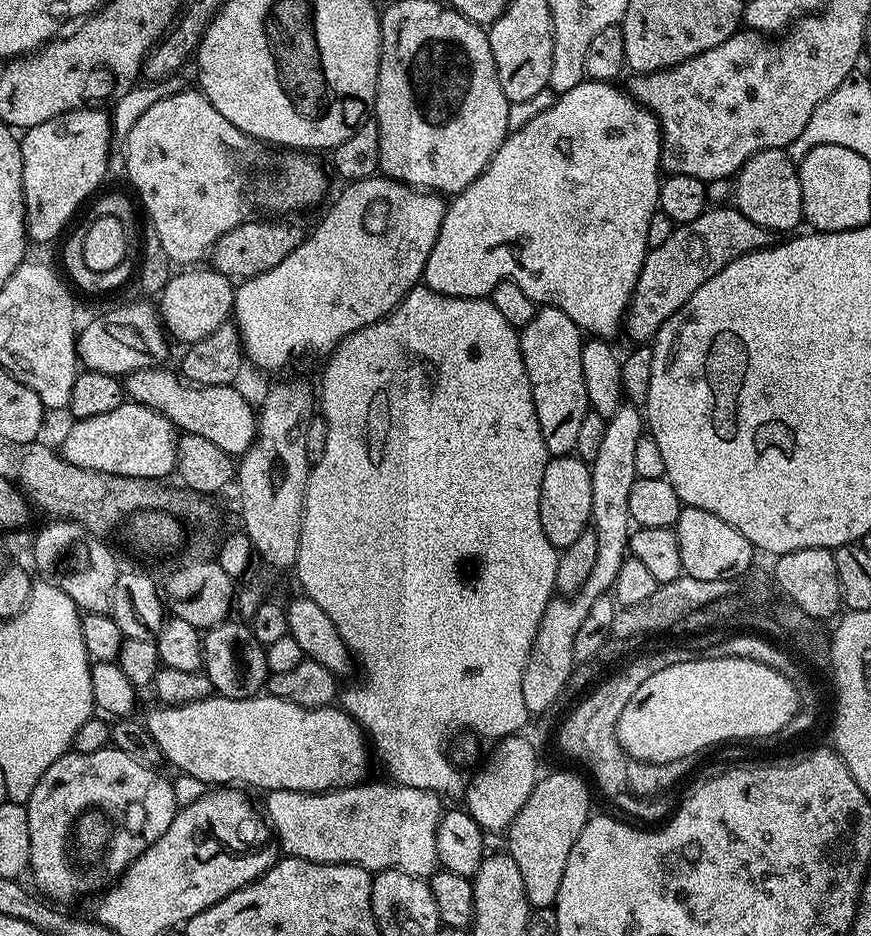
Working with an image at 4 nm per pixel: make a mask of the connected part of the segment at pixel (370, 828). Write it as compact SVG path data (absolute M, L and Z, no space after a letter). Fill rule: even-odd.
M361 782L353 784L351 788L329 788L326 792L299 792L298 790L278 790L277 792L267 793L264 799L264 812L266 824L272 827L272 832L276 835L276 840L280 843L279 851L289 856L297 856L303 860L310 862L318 862L319 864L353 864L354 866L362 866L370 873L385 872L386 870L398 870L405 872L411 876L419 876L428 878L437 871L438 857L436 855L436 831L440 825L440 817L442 815L442 807L440 808L441 797L434 792L427 792L421 788L407 788L395 782L387 782L388 784L367 784Z

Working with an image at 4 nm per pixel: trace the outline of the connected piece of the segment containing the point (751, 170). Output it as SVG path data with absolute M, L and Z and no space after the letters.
M767 148L754 154L741 166L734 183L734 204L741 214L758 226L767 228L769 233L788 234L802 224L802 186L797 161L782 148Z

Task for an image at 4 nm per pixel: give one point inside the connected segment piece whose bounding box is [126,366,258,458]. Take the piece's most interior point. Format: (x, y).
(220, 413)

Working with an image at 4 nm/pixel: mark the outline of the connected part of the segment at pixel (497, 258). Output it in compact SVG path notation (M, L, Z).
M585 78L573 89L557 95L553 106L532 118L530 122L516 131L509 131L504 144L494 153L488 168L466 190L455 193L445 207L442 218L442 230L438 230L438 238L434 242L434 250L430 250L430 258L426 258L426 266L422 277L423 287L443 296L458 298L491 297L494 286L504 280L514 282L530 294L530 298L538 306L547 306L562 310L585 333L596 338L612 338L621 331L628 310L628 303L634 294L634 286L638 282L638 274L642 270L642 262L648 257L648 239L646 233L650 227L650 218L658 211L660 203L660 181L662 179L662 133L660 122L651 109L645 107L635 96L615 88L615 83L606 80L590 80Z

